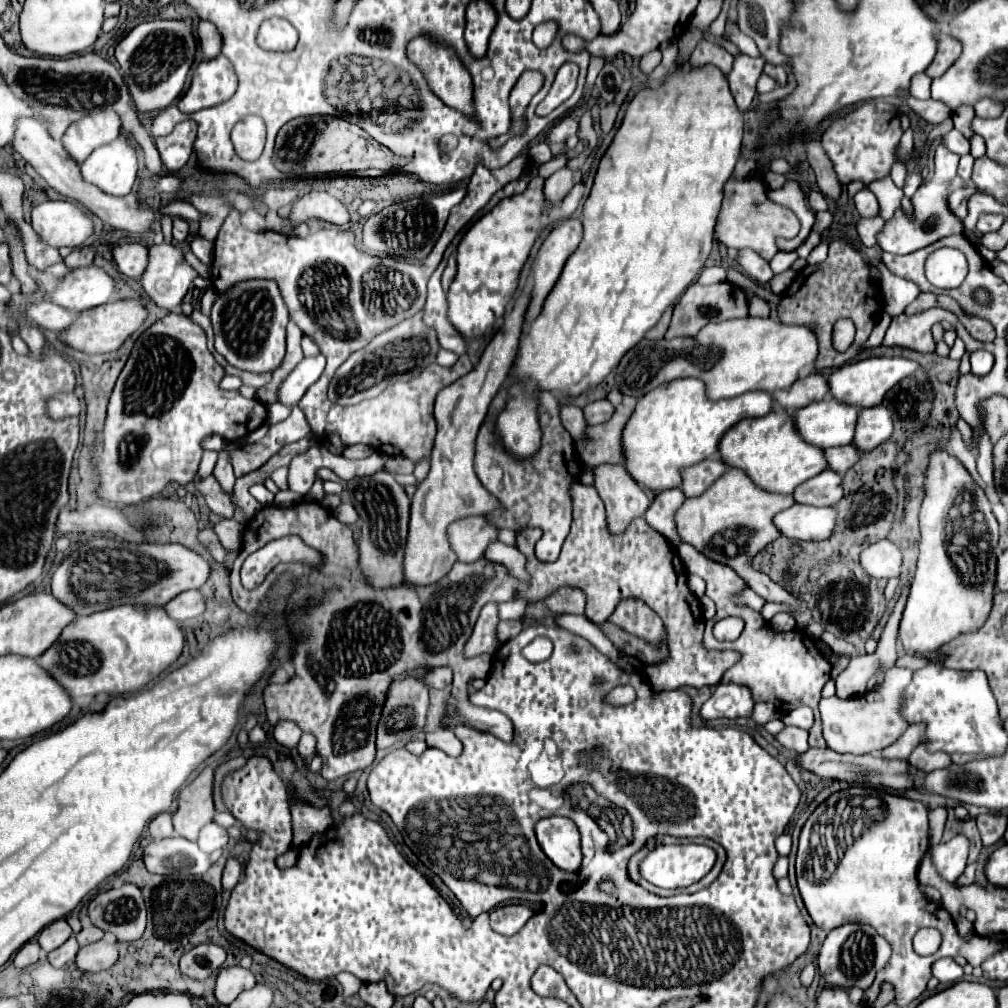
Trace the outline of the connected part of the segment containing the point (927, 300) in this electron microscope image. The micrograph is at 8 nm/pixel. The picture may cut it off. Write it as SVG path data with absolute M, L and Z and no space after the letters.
M925 292L925 294L921 294L913 304L909 304L909 306L905 308L905 314L917 314L917 312L923 312L923 310L933 308L933 306L939 306L939 304L941 304L941 302L939 302L939 296L937 296L937 294Z

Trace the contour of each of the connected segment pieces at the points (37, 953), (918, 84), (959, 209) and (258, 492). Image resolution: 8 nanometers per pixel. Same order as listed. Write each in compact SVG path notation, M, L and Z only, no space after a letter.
M31 940L31 942L27 942L27 944L15 954L13 966L15 966L15 968L25 968L25 966L35 964L39 958L41 958L41 948L39 948L39 944L37 944L35 940Z
M925 72L917 74L911 80L911 96L917 100L929 100L929 86L931 86L931 78Z
M967 184L967 186L963 186L963 188L957 188L955 192L951 192L949 194L949 208L953 210L953 214L955 216L959 216L961 220L965 218L965 210L967 210L967 202L969 202L969 198L973 196L973 194L977 194L977 192L981 192L975 184Z
M255 484L253 488L249 488L249 492L251 492L251 496L253 496L259 504L263 504L263 506L271 506L271 504L273 504L273 494L271 494L263 484Z

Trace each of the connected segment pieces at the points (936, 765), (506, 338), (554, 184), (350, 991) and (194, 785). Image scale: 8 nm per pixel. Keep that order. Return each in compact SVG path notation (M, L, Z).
M921 744L913 750L913 754L909 756L909 762L911 766L915 766L917 770L923 770L923 772L933 772L933 770L939 770L939 768L947 768L951 764L951 758L949 754L943 754L943 752L937 752L937 754L929 754L925 752L925 748L921 748Z
M527 284L525 290L517 296L511 312L505 314L503 326L497 330L497 334L481 354L479 364L457 382L445 386L435 398L437 438L431 452L431 472L417 486L417 492L411 500L411 522L403 560L405 582L411 586L435 584L437 580L445 578L453 568L453 564L457 562L457 554L453 552L447 540L447 528L451 522L473 514L487 514L501 508L501 502L479 482L473 470L475 438L481 424L487 418L491 400L509 378L509 370L517 354L519 336L525 324L529 302L531 302L531 286Z
M567 166L557 170L551 178L545 180L545 190L543 190L545 192L545 200L551 206L559 204L577 182L581 182L581 172L573 172Z
M342 972L336 976L336 980L343 986L343 996L347 998L359 991L362 982L354 975Z
M207 766L189 786L179 792L179 808L173 814L173 826L179 836L195 842L199 830L209 824L213 816L213 768Z

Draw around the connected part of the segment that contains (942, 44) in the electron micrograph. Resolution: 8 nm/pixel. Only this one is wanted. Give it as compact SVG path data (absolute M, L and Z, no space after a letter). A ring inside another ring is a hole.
M941 32L939 34L939 50L935 60L931 62L931 66L925 70L931 78L937 78L941 74L945 74L945 70L953 64L953 60L957 60L961 56L961 42L953 40L953 36Z

